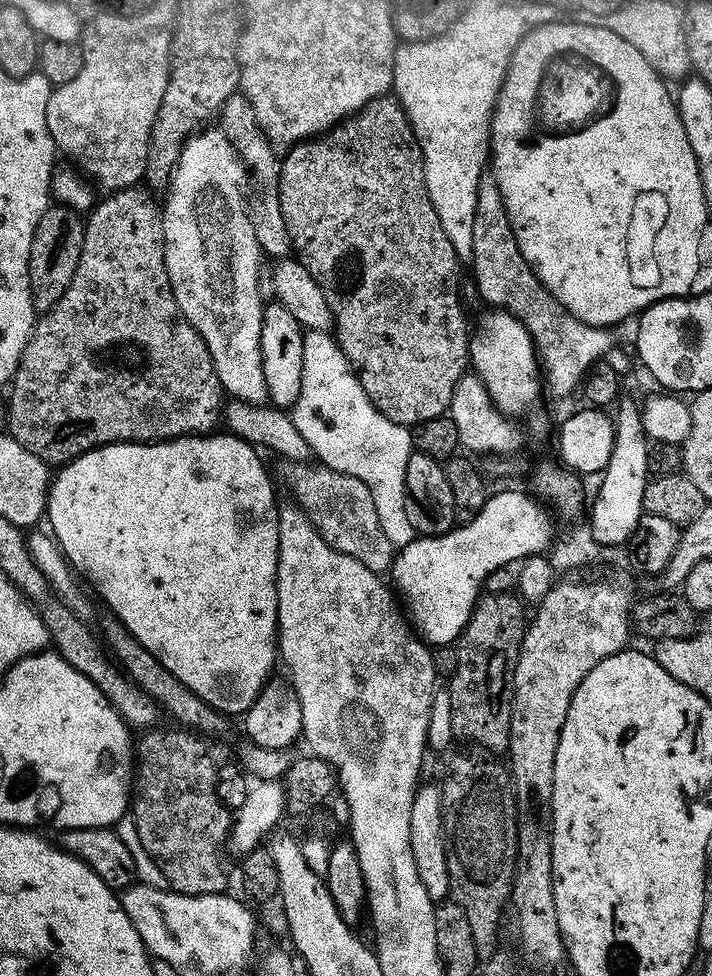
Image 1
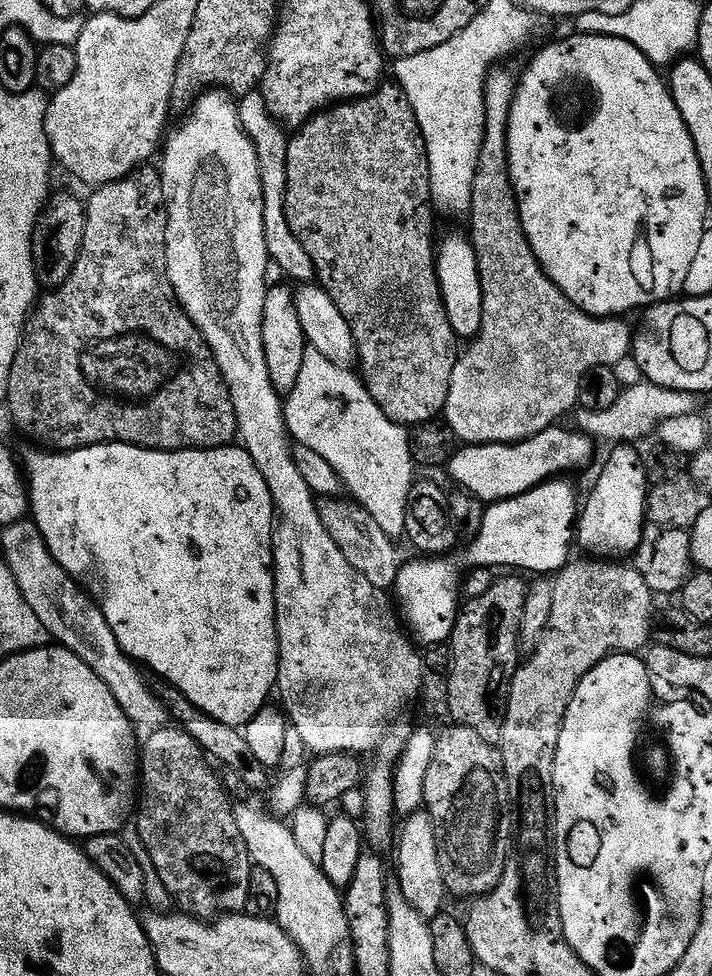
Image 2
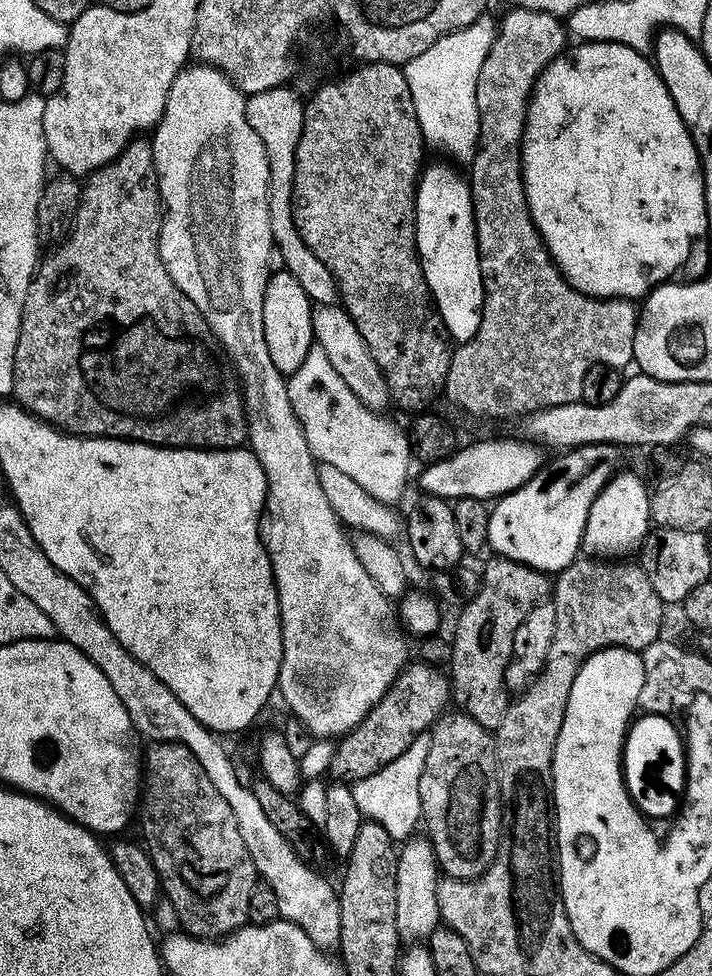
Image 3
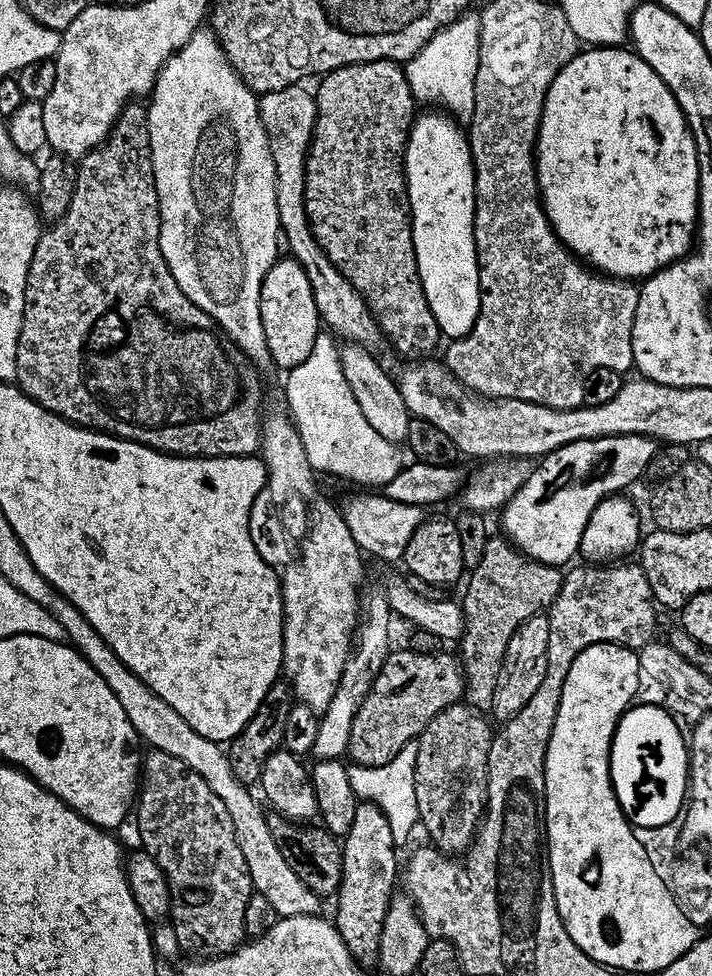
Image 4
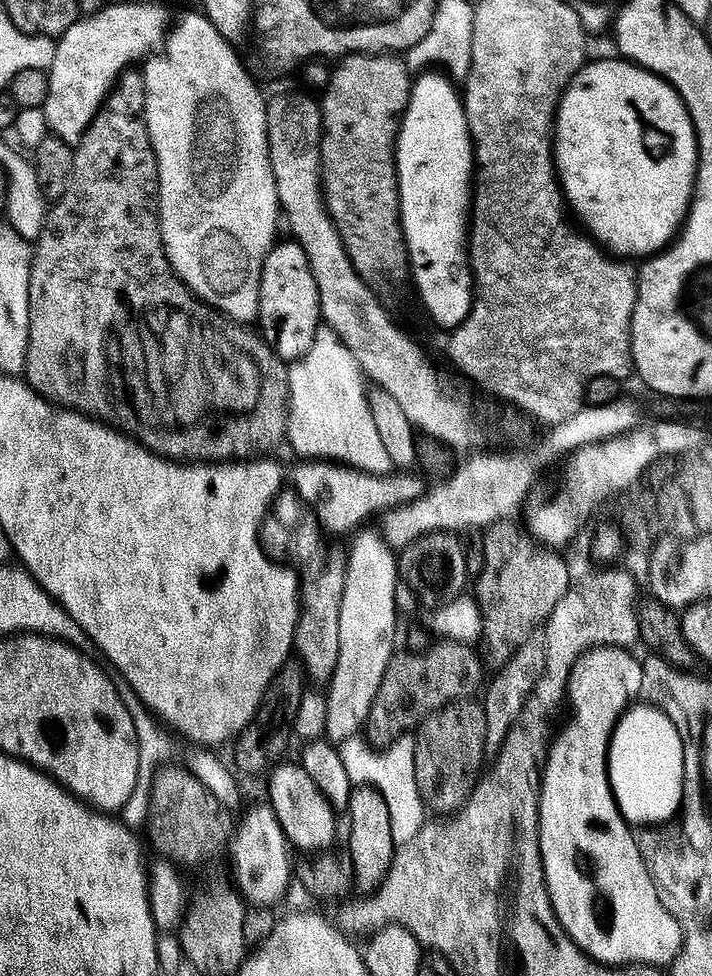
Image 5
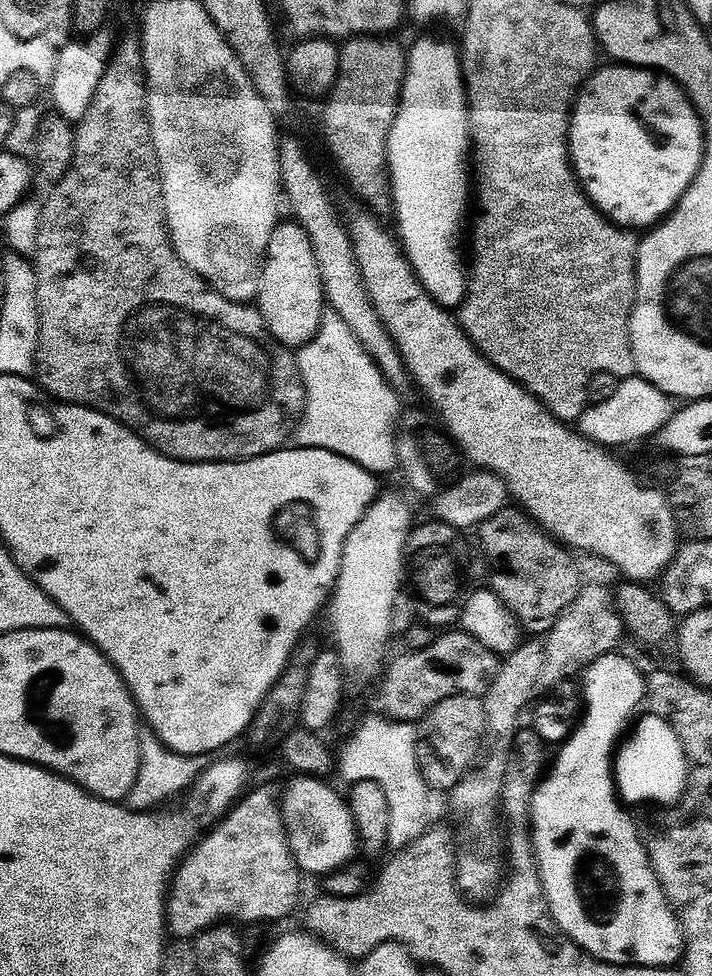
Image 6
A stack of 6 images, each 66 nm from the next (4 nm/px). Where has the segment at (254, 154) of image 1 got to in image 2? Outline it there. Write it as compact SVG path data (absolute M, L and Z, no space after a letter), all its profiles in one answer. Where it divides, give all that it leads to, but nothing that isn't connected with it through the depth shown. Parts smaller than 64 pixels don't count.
M259 90L247 92L244 96L239 97L238 111L242 130L248 135L254 146L254 152L258 154L262 198L264 199L262 226L266 234L268 259L275 267L277 264L289 276L289 278L287 277L289 281L311 281L314 273L310 254L306 254L306 246L302 246L302 242L298 242L298 238L294 234L294 230L290 230L290 222L286 222L286 210L284 209L286 202L286 146L289 133L286 131L285 125L270 114Z

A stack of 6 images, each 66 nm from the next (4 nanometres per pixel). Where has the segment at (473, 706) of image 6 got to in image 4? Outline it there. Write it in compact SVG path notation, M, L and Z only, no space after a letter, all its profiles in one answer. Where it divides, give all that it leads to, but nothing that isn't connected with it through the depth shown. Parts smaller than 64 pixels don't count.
M457 702L446 706L430 719L422 730L417 744L417 762L414 770L414 792L417 794L419 823L428 831L433 845L445 854L460 854L471 845L488 799L488 755L494 735L493 725L488 725L489 717L481 709L467 702Z

